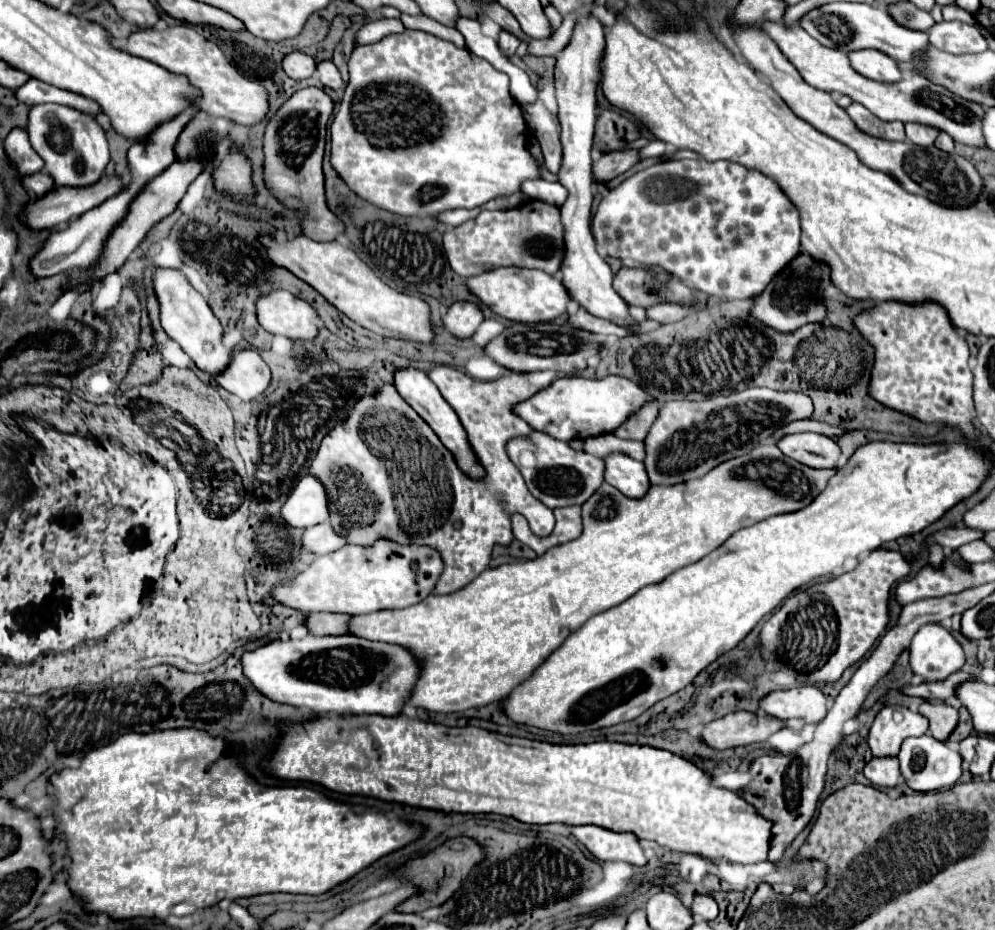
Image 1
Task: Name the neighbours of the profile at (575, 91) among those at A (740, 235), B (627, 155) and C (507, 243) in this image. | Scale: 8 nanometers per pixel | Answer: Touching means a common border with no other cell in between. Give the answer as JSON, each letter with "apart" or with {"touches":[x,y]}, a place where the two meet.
{"A":{"touches":[592,232]},"B":{"touches":[592,170]},"C":{"touches":[563,236]}}

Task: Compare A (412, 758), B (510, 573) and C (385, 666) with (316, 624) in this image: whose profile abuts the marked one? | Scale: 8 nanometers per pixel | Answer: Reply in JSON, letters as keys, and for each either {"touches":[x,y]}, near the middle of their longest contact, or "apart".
{"A":"apart","B":{"touches":[349,624]},"C":{"touches":[327,634]}}

